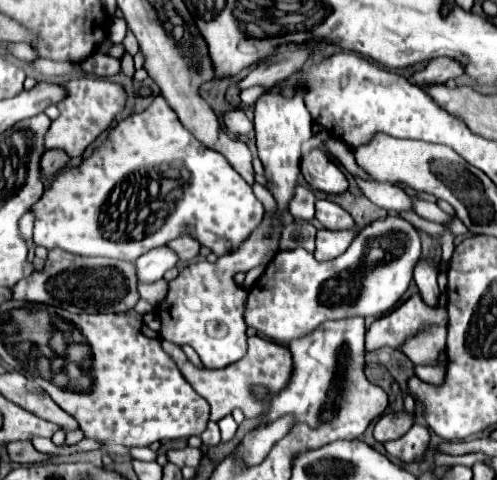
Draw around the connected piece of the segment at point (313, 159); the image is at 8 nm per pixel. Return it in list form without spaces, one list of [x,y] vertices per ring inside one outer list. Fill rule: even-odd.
[[[310,150],[302,156],[302,174],[312,190],[320,190],[326,194],[342,194],[348,188],[348,180],[344,172],[332,162],[328,152]]]

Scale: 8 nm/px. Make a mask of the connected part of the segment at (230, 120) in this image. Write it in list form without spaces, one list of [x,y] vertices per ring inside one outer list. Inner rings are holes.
[[[228,110],[222,118],[222,124],[226,128],[228,134],[232,136],[244,136],[248,134],[250,130],[254,130],[254,124],[248,120],[248,116],[242,112],[242,110]]]

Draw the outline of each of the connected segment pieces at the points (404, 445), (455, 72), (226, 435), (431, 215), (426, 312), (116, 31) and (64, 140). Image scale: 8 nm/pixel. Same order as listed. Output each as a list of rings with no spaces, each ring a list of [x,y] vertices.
[[[414,424],[402,438],[384,442],[384,448],[390,456],[398,458],[404,464],[410,462],[422,462],[426,456],[426,450],[430,446],[430,432],[422,424]]]
[[[444,56],[444,58],[438,58],[438,60],[430,60],[424,70],[414,74],[414,78],[420,84],[424,84],[424,82],[442,84],[448,78],[458,78],[462,74],[464,72],[462,72],[462,66],[458,64],[458,60],[448,60],[448,56]]]
[[[224,416],[218,422],[218,426],[220,426],[220,432],[222,432],[222,442],[228,442],[234,436],[234,432],[236,432],[236,422],[234,422],[232,416]]]
[[[410,196],[410,200],[414,200],[414,208],[412,208],[412,210],[414,210],[420,218],[424,218],[424,220],[442,224],[442,222],[446,222],[446,220],[452,218],[452,216],[448,216],[446,212],[442,212],[436,204],[432,204],[432,202],[428,202],[428,200],[420,200],[420,198],[416,198],[416,196]]]
[[[416,294],[370,324],[366,330],[366,352],[382,346],[400,348],[406,338],[416,336],[426,326],[446,326],[446,308],[430,308]]]
[[[112,18],[112,24],[110,24],[110,40],[112,42],[122,42],[124,36],[126,36],[126,22],[122,18]]]
[[[98,78],[68,80],[66,90],[68,90],[68,96],[62,102],[58,102],[60,116],[52,122],[52,126],[46,134],[44,146],[46,146],[46,150],[62,148],[68,152],[70,158],[74,158],[74,156],[82,156],[86,146],[92,144],[112,124],[114,116],[124,110],[126,92],[120,84],[114,84],[108,80],[98,80]]]

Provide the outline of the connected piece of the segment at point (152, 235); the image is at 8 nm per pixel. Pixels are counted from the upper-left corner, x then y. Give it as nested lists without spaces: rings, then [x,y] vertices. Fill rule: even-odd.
[[[156,96],[154,102],[140,114],[132,114],[110,128],[108,138],[94,148],[94,152],[80,162],[76,168],[64,168],[44,190],[40,200],[30,206],[34,214],[34,242],[48,250],[60,248],[78,256],[104,256],[134,262],[138,256],[146,254],[152,248],[164,246],[170,240],[190,232],[202,246],[210,248],[216,256],[236,250],[248,234],[258,228],[264,206],[254,196],[250,184],[242,180],[238,172],[228,164],[224,156],[204,148],[178,120],[176,112],[166,104],[162,96]],[[104,202],[122,202],[122,214],[118,206],[104,206]],[[106,210],[104,222],[114,222],[114,240],[104,236],[100,214]]]

